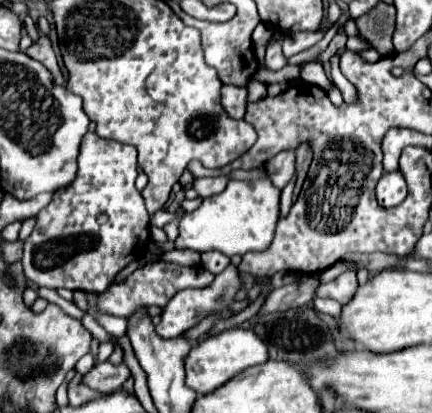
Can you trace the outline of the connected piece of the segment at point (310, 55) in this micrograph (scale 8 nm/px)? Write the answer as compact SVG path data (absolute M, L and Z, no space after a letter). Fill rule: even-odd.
M335 23L329 31L326 32L324 38L318 42L313 47L296 54L288 58L289 65L298 65L305 62L314 61L328 46L332 38L340 31L341 26L338 23Z

